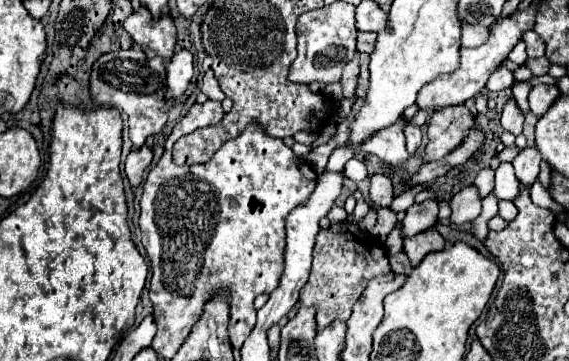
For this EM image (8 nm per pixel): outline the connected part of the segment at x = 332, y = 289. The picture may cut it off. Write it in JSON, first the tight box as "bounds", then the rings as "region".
{"bounds":[301,221,391,331],"region":[[[343,221],[333,223],[329,229],[317,233],[317,243],[313,247],[313,267],[309,281],[301,289],[301,305],[315,307],[317,331],[323,331],[335,319],[347,321],[355,301],[361,297],[367,283],[377,275],[391,273],[385,245],[377,237],[363,231],[359,225]]]}

